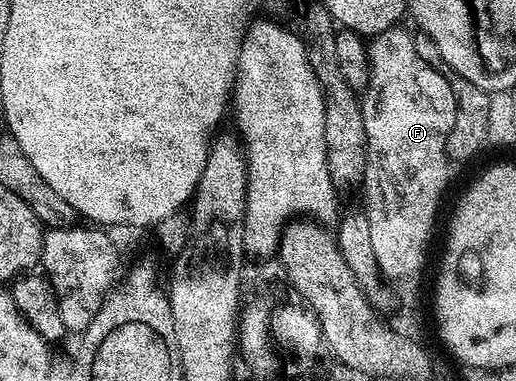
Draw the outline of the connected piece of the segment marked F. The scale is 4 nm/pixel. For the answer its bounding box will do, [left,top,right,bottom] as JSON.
[362,27,456,273]

